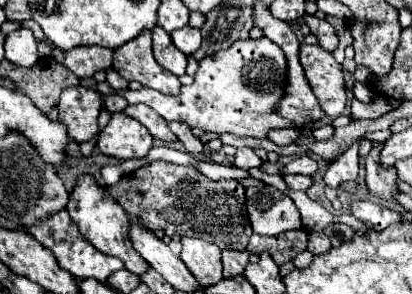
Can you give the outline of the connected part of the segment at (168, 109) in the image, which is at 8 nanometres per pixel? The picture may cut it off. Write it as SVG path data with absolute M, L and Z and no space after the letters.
M269 38L237 40L227 50L213 56L205 56L195 72L191 86L181 86L179 96L167 96L153 88L141 88L139 92L119 92L129 104L147 104L165 120L187 124L203 132L231 132L235 136L267 138L275 128L297 128L295 122L277 116L275 106L285 94L287 82L287 58L283 50Z

